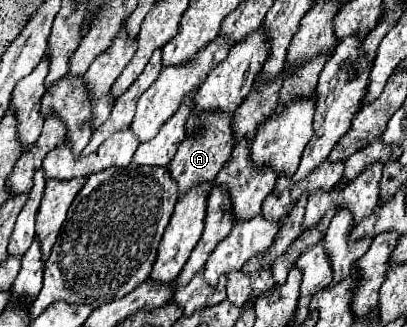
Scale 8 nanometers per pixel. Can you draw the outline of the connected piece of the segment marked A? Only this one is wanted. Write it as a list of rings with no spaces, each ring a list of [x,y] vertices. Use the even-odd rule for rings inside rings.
[[[216,113],[216,115],[206,115],[206,117],[202,119],[202,131],[200,131],[200,135],[196,135],[196,139],[186,139],[186,141],[180,143],[176,157],[172,159],[172,163],[170,163],[170,167],[168,167],[172,179],[178,183],[178,195],[188,193],[188,191],[196,189],[196,187],[202,185],[202,183],[212,185],[212,181],[216,179],[218,171],[220,171],[220,169],[224,167],[224,163],[228,161],[228,155],[232,153],[232,147],[234,147],[230,123],[232,123],[232,119],[230,119],[228,115],[224,115],[224,113],[222,113],[222,115],[220,115],[220,113]],[[216,123],[220,123],[220,125],[218,125],[218,129],[220,129],[220,135],[218,135],[220,141],[216,141]]]

